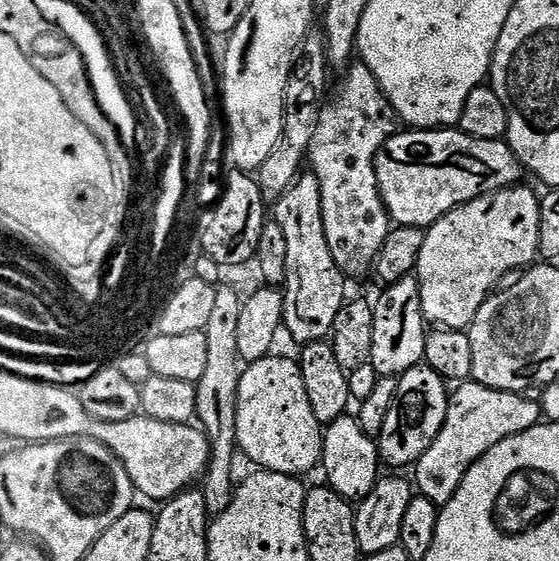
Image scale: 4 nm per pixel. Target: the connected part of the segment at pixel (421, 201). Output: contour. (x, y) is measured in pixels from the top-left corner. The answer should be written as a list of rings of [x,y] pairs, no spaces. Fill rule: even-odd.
[[[454,127],[403,131],[388,138],[375,155],[379,193],[396,225],[426,229],[457,206],[518,185],[525,176],[523,165],[506,139],[473,138]]]

